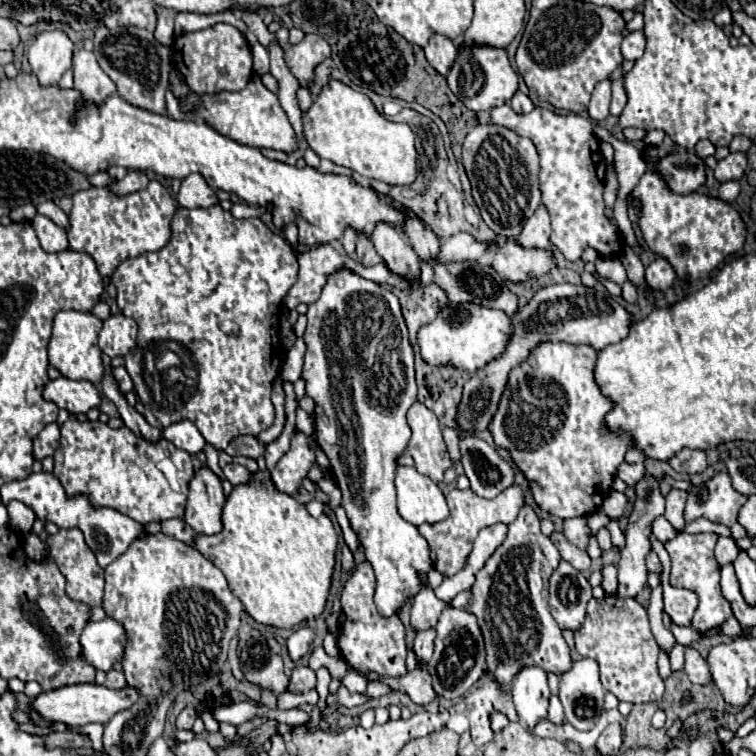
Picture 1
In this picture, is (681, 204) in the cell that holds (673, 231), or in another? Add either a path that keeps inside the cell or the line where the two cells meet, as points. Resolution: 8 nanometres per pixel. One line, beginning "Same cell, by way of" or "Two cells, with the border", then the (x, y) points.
Same cell, by way of (681, 220)

